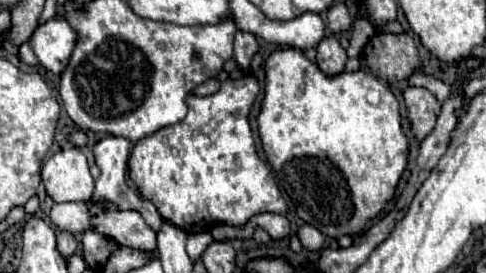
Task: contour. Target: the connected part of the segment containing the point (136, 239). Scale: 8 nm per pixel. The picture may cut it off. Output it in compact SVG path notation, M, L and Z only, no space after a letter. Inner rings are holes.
M89 201L87 211L91 217L93 231L113 237L123 247L133 247L139 251L155 251L157 233L147 227L141 213L121 211L115 203Z

